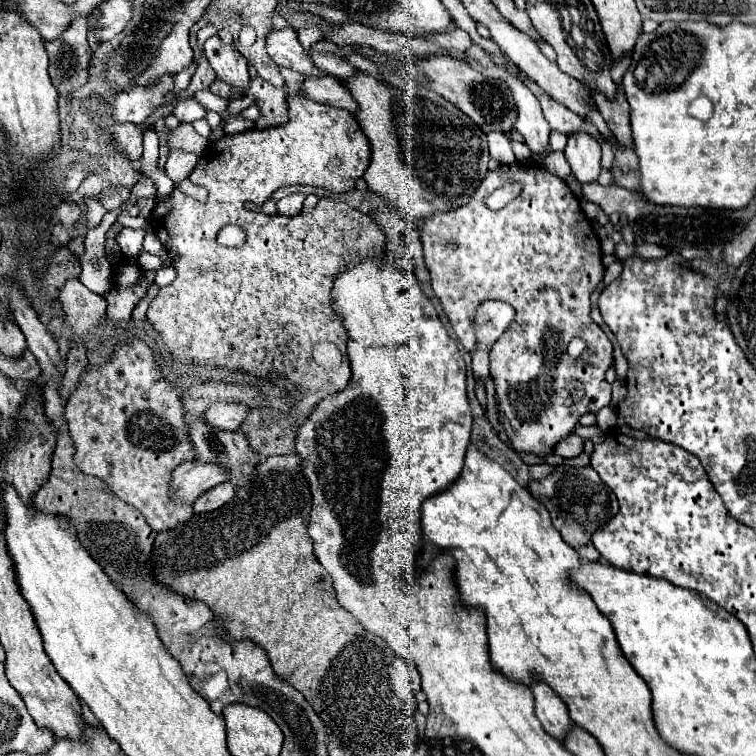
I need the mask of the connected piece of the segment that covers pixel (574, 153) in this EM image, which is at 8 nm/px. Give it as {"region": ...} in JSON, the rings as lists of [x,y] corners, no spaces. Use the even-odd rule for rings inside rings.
{"region":[[[569,135],[567,147],[565,147],[565,159],[571,167],[571,175],[581,183],[595,183],[601,173],[601,147],[599,143],[587,135]]]}

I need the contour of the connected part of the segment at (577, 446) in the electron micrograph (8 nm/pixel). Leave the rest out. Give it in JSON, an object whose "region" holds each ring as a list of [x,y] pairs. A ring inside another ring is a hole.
{"region":[[[569,435],[561,441],[561,445],[557,443],[555,447],[555,455],[561,455],[561,457],[577,457],[579,453],[583,453],[583,445],[585,445],[585,439],[577,437],[577,435]]]}

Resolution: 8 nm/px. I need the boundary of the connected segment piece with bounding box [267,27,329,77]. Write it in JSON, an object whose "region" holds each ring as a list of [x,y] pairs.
{"region":[[[289,27],[289,29],[273,29],[267,37],[267,53],[275,59],[275,63],[279,63],[281,67],[289,67],[293,71],[299,71],[307,77],[325,77],[329,73],[321,73],[321,69],[317,69],[313,65],[313,61],[309,61],[309,53],[301,47],[297,33]]]}

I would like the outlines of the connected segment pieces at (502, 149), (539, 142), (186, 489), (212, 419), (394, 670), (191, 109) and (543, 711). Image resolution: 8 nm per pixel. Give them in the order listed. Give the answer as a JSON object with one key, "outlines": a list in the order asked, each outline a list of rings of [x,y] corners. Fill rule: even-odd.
{"outlines":[[[[489,133],[487,135],[487,143],[489,143],[489,155],[491,159],[497,159],[501,163],[515,163],[515,155],[511,151],[511,143],[503,133]]],[[[509,75],[505,81],[513,93],[513,99],[515,99],[515,105],[519,111],[515,129],[523,135],[525,145],[529,147],[529,151],[533,155],[549,153],[549,131],[551,131],[551,127],[541,113],[539,99],[527,89],[527,85],[517,81],[515,77]]],[[[187,461],[173,471],[173,485],[177,487],[177,497],[189,503],[193,503],[201,493],[225,481],[229,481],[229,473],[221,465],[211,463]]],[[[217,401],[213,403],[207,411],[205,411],[205,421],[211,427],[217,429],[237,429],[245,417],[249,415],[249,407],[245,403],[237,403],[237,401]]],[[[396,656],[389,669],[389,681],[401,697],[411,699],[411,697],[415,697],[421,691],[421,677],[414,665],[408,665],[402,658]]],[[[191,97],[191,99],[179,101],[173,109],[173,115],[183,123],[193,123],[197,119],[203,119],[207,115],[207,109],[195,97]]],[[[533,683],[531,691],[535,695],[535,715],[541,721],[543,729],[553,735],[555,739],[563,739],[565,733],[573,727],[573,721],[567,713],[567,707],[563,705],[561,697],[553,693],[553,689],[547,683]]]]}

